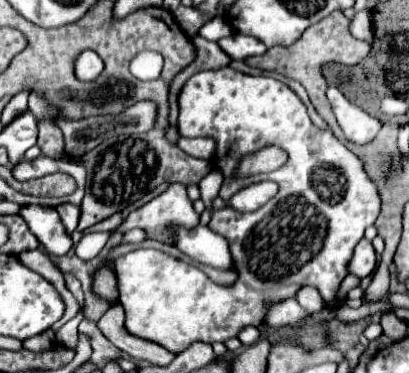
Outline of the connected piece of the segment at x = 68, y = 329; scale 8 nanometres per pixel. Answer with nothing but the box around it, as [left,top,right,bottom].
[56,308,84,348]

